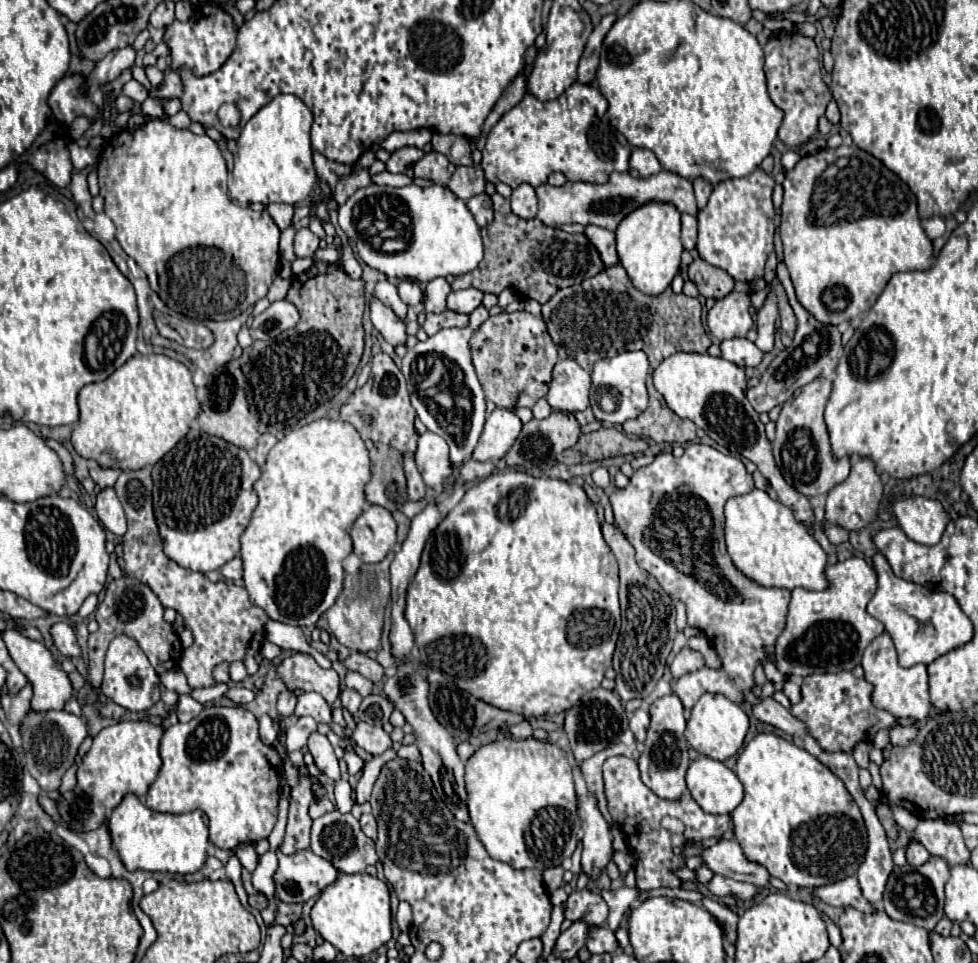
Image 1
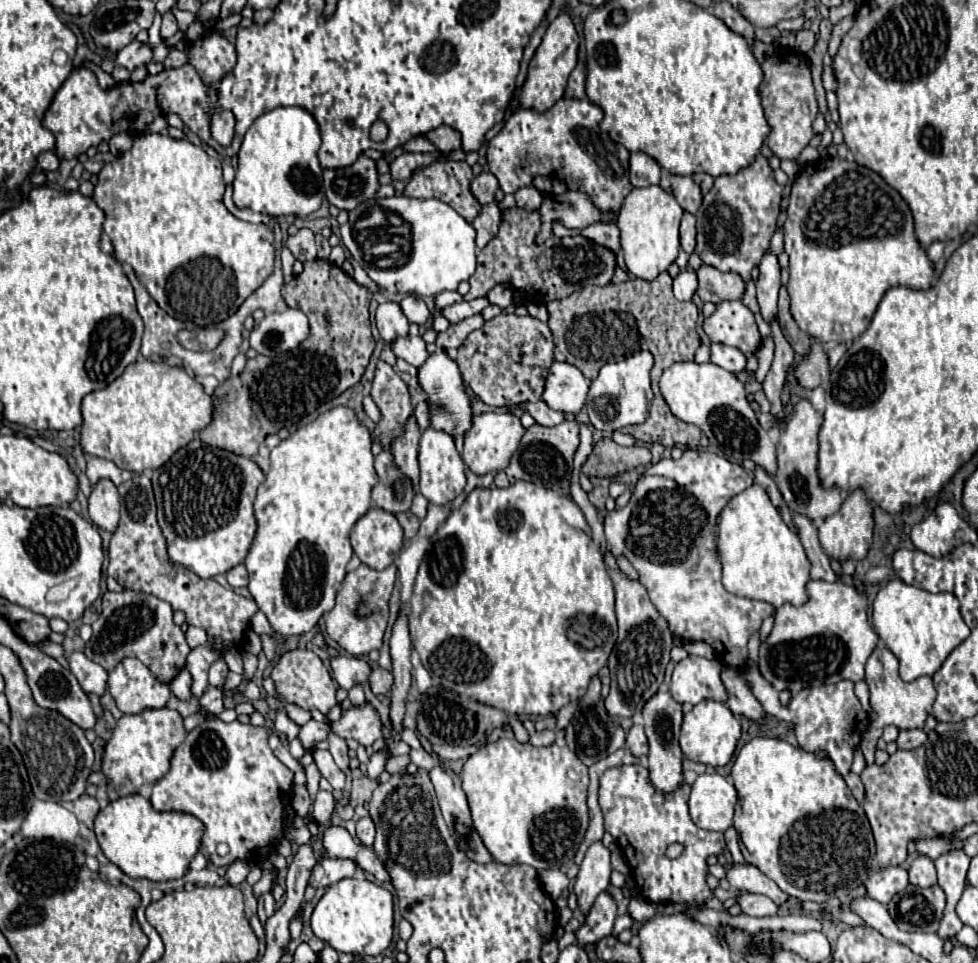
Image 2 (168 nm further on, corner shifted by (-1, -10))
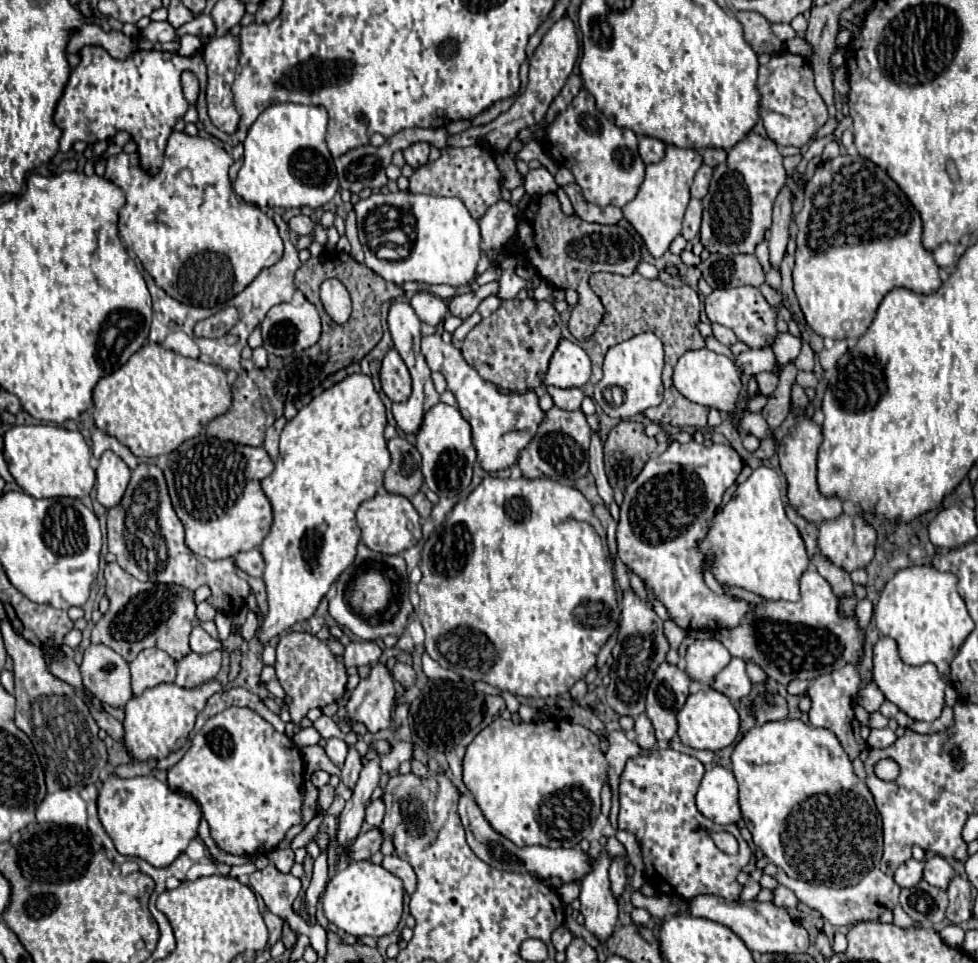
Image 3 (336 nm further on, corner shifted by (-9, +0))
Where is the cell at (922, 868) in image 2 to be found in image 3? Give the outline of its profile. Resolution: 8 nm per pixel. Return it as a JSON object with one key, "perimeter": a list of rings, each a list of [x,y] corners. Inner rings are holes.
{"perimeter":[[[928,854],[926,868],[924,868],[924,880],[928,884],[946,890],[954,876],[956,876],[956,872],[954,872],[954,868],[950,866],[950,862],[946,858],[936,856],[936,854]]]}

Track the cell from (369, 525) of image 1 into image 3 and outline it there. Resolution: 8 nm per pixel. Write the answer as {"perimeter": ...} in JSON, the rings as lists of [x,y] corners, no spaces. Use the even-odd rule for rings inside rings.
{"perimeter":[[[380,490],[374,498],[360,504],[356,516],[358,516],[358,526],[362,530],[362,542],[364,542],[364,532],[366,532],[366,546],[374,552],[402,554],[406,548],[414,546],[422,538],[420,516],[406,496]]]}

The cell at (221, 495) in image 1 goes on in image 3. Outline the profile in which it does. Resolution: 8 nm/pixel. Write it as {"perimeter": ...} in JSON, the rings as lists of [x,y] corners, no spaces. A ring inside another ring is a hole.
{"perimeter":[[[204,432],[192,440],[186,440],[174,452],[168,454],[164,476],[168,482],[170,498],[178,518],[186,528],[186,546],[210,560],[220,560],[226,556],[236,556],[238,552],[252,550],[262,544],[272,526],[272,506],[260,488],[260,482],[274,470],[274,462],[268,452],[252,446],[240,446],[234,442],[222,442],[218,438],[206,436]]]}

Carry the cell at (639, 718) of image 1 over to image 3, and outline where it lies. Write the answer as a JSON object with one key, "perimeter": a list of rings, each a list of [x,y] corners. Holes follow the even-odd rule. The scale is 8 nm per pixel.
{"perimeter":[[[646,714],[638,716],[636,718],[636,744],[642,748],[642,750],[652,750],[656,746],[656,738],[654,738],[654,728],[652,728],[652,722],[648,720]]]}

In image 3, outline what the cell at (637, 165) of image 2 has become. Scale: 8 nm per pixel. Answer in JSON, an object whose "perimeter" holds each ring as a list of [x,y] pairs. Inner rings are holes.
{"perimeter":[[[642,136],[638,150],[640,150],[640,158],[644,160],[644,164],[654,164],[654,162],[662,160],[664,150],[666,150],[666,144],[662,140],[658,140],[658,138]]]}

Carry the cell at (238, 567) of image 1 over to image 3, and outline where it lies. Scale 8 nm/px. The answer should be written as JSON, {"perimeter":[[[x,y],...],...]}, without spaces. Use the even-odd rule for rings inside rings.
{"perimeter":[[[252,548],[248,552],[240,552],[236,554],[236,566],[246,572],[248,576],[254,576],[254,578],[262,578],[262,572],[264,572],[264,558],[260,554],[260,548]]]}

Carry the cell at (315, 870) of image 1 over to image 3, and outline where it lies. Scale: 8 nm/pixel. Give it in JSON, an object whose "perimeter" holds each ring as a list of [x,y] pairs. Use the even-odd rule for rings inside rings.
{"perimeter":[[[372,828],[368,832],[362,832],[358,840],[350,846],[350,856],[352,860],[368,860],[374,852],[380,850],[384,842],[384,832],[380,828]]]}

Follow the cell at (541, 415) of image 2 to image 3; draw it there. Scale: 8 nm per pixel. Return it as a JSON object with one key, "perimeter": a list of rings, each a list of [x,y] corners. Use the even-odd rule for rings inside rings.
{"perimeter":[[[550,386],[548,394],[554,398],[554,404],[564,410],[580,410],[584,392],[580,388],[556,388]]]}

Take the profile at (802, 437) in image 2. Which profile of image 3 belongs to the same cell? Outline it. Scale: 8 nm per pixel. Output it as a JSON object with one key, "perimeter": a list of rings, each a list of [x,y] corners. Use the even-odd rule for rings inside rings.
{"perimeter":[[[802,412],[802,414],[796,414],[796,432],[786,436],[778,446],[780,470],[788,480],[788,494],[786,494],[788,504],[798,512],[798,516],[814,524],[822,520],[834,520],[842,514],[842,502],[838,498],[822,496],[816,486],[816,456],[818,456],[820,444],[822,444],[822,428]]]}

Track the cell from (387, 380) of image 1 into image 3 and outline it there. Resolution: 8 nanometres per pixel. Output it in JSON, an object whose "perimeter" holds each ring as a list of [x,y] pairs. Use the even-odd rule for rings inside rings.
{"perimeter":[[[394,348],[388,350],[388,354],[382,360],[380,382],[382,382],[384,394],[392,402],[406,402],[412,392],[412,380],[410,380],[408,368]]]}

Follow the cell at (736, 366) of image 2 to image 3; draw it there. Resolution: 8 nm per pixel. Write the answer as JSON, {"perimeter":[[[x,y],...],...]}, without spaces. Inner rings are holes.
{"perimeter":[[[712,324],[712,332],[714,332],[714,338],[724,346],[734,346],[738,342],[736,334],[730,328],[722,326],[722,324]]]}

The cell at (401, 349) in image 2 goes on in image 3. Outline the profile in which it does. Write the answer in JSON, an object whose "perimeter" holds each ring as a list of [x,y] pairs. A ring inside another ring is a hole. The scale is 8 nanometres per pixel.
{"perimeter":[[[430,334],[422,338],[422,354],[430,370],[438,370],[444,374],[448,382],[448,390],[456,396],[460,414],[470,422],[476,460],[480,462],[480,466],[486,472],[498,472],[514,466],[518,462],[520,452],[536,436],[536,430],[546,416],[546,412],[538,406],[536,392],[528,390],[524,394],[518,394],[518,392],[502,394],[498,386],[478,376],[478,372],[462,358],[460,348],[456,348],[454,344],[442,342],[438,334]]]}

